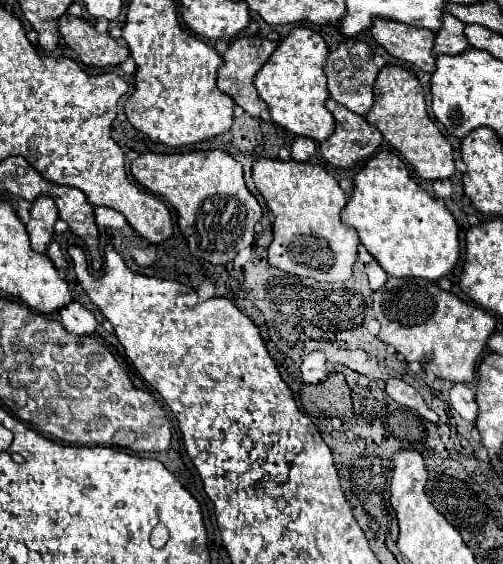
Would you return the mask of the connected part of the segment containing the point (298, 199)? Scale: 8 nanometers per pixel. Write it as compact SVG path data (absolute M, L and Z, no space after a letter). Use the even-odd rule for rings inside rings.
M270 158L254 162L252 178L274 214L274 240L268 246L268 262L284 272L314 278L318 282L346 282L352 276L360 240L358 234L340 220L346 196L338 182L320 166Z

